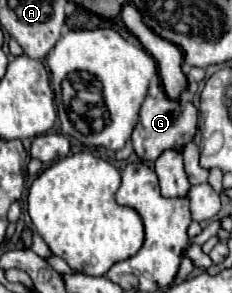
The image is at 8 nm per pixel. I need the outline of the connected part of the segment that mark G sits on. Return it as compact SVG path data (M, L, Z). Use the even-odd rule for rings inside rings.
M146 97L140 109L140 123L132 133L132 145L136 155L144 163L148 163L148 161L156 161L168 149L182 151L184 145L192 141L192 137L196 135L196 129L198 129L198 109L194 107L194 103L178 101L178 99L170 101L168 97L164 99Z

